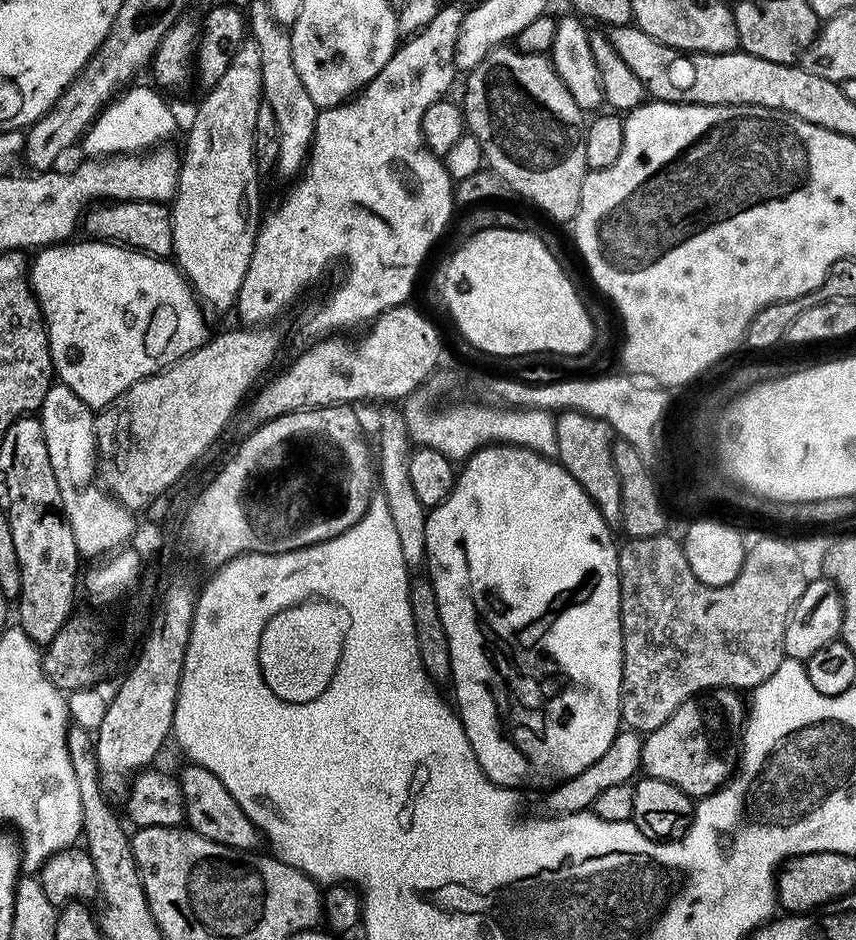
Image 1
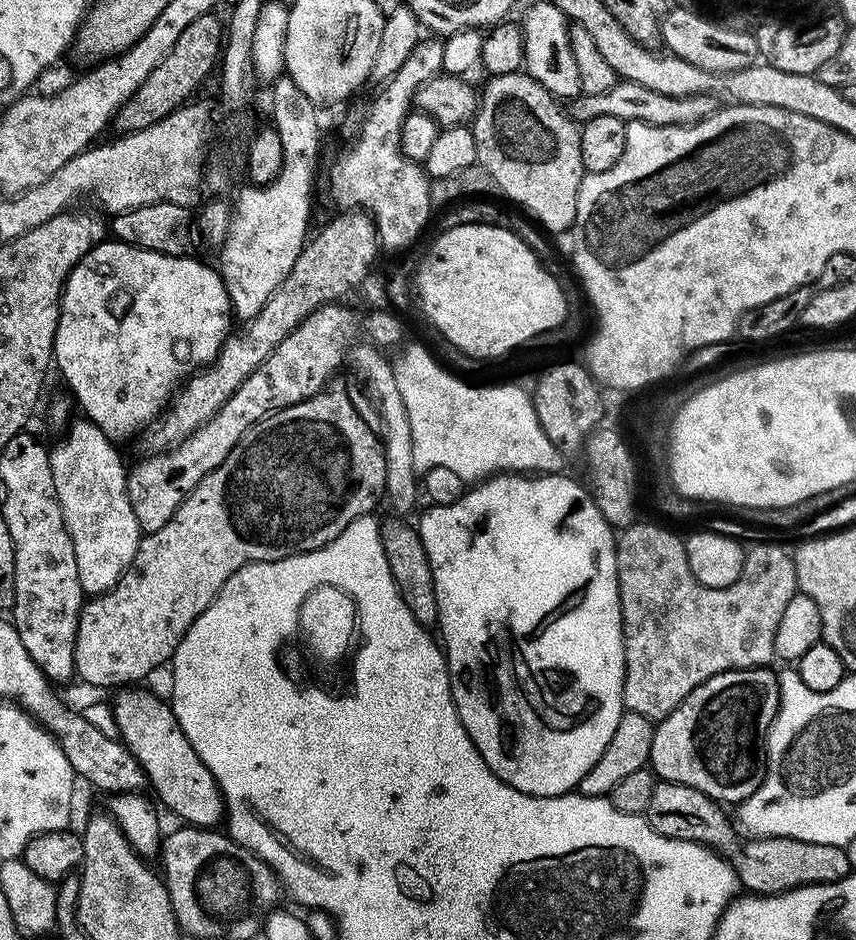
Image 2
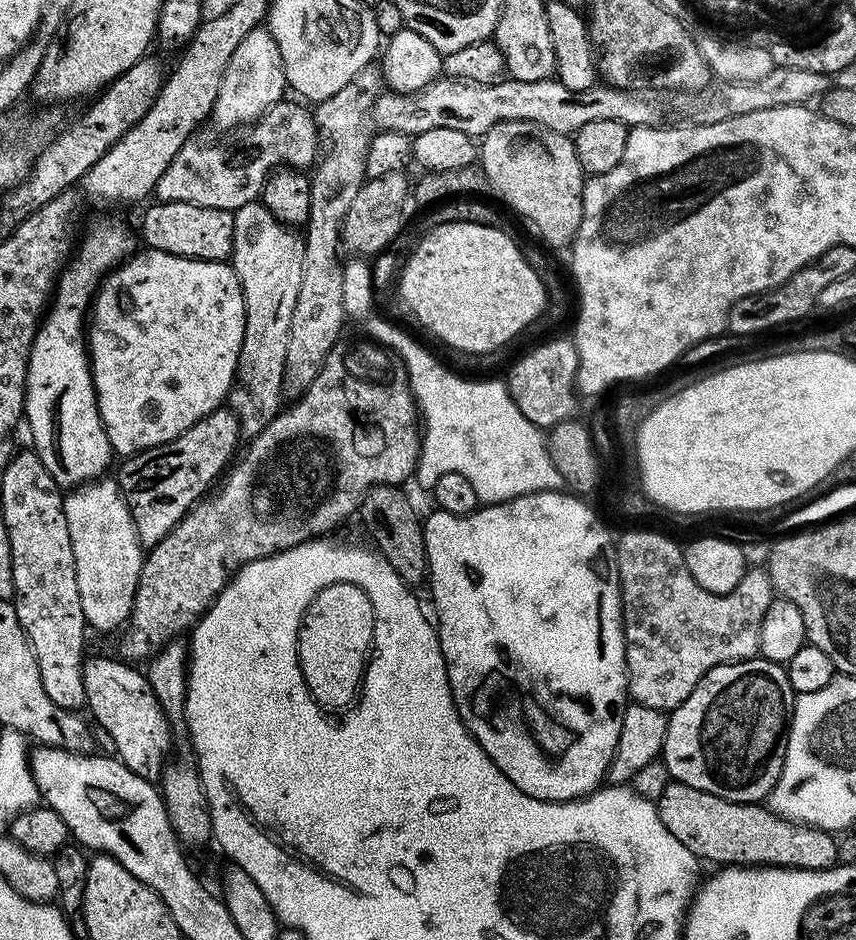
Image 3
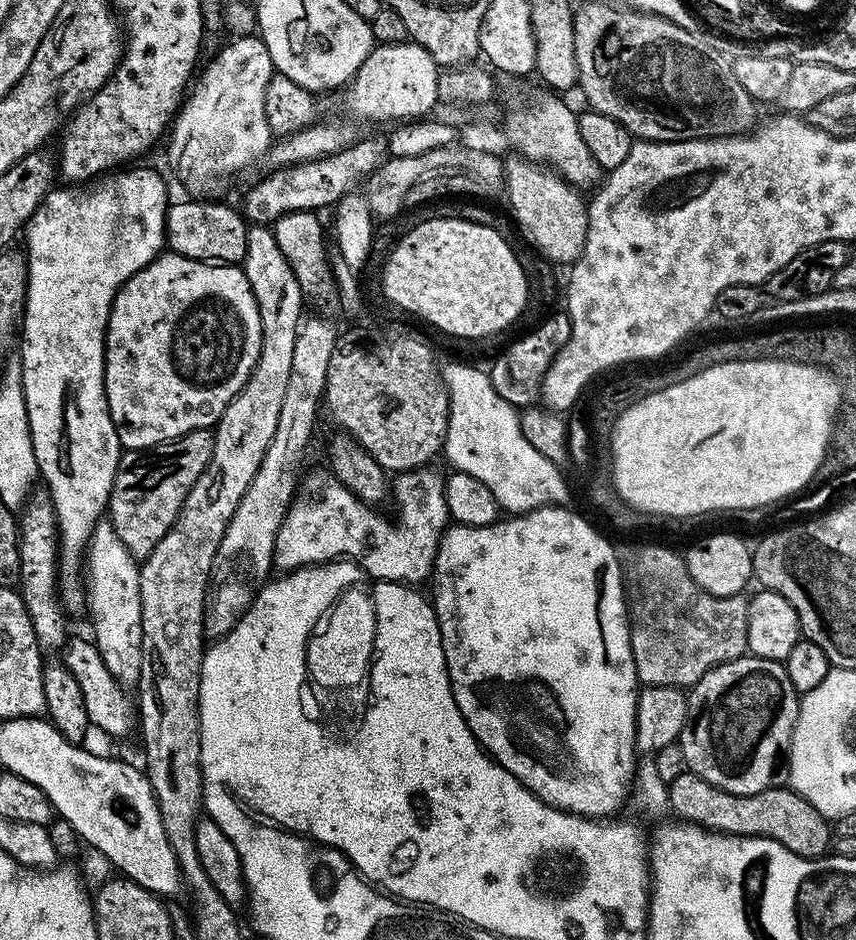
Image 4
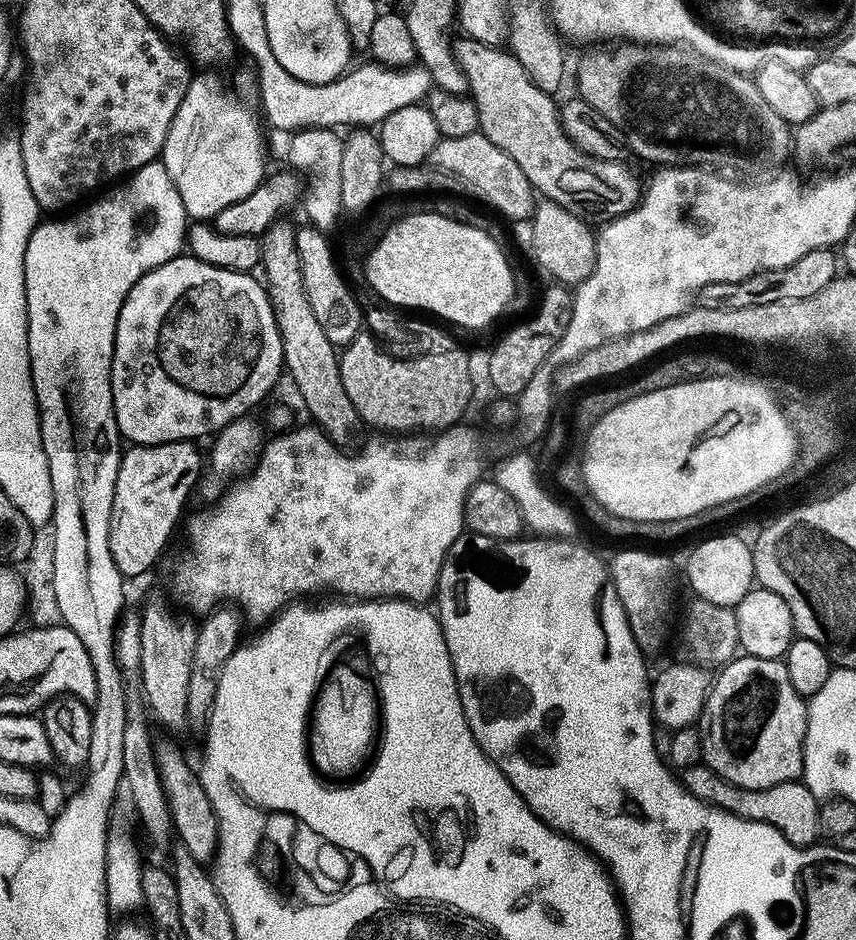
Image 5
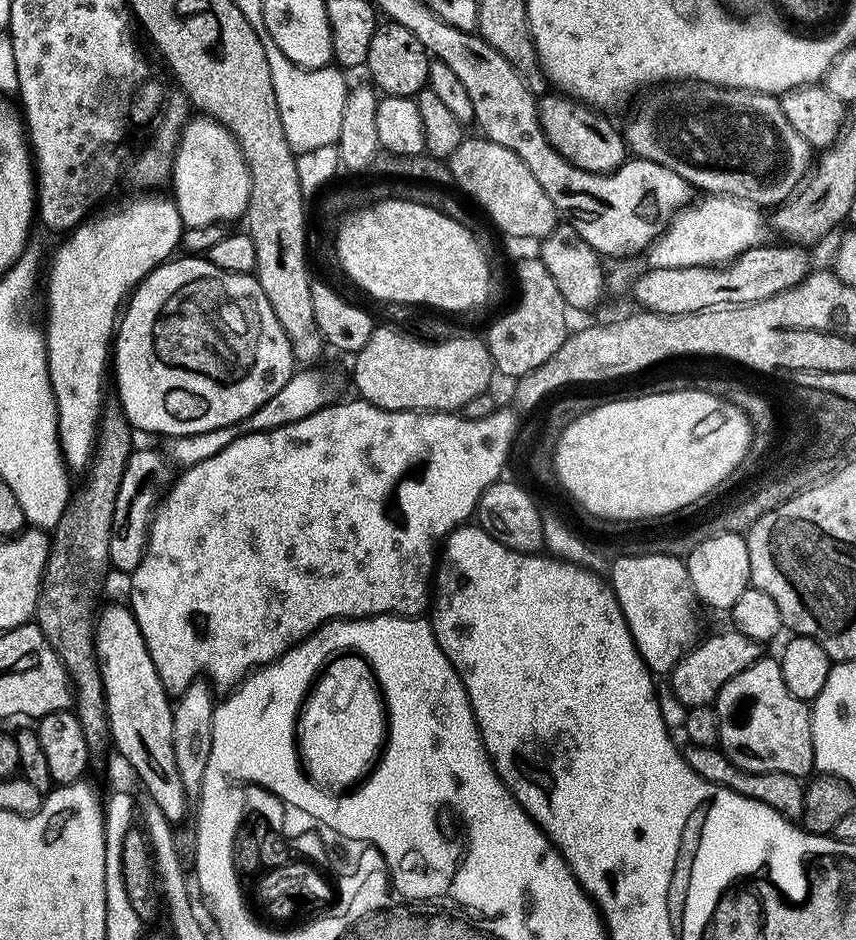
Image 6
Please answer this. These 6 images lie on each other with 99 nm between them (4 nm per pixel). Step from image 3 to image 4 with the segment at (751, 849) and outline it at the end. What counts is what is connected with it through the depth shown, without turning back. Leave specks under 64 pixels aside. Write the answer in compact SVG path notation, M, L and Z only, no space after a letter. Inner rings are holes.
M686 770L678 774L678 778L674 778L674 782L668 785L668 803L671 811L674 810L680 815L677 817L681 821L697 824L700 828L707 828L714 832L726 832L730 836L765 836L786 846L786 850L802 858L816 860L820 856L829 855L831 848L828 847L831 846L832 840L834 841L834 828L828 819L818 814L818 810L814 810L814 806L810 806L806 798L802 798L788 786L777 786L753 796L735 796L729 792L723 792L721 788L710 786L710 782Z

